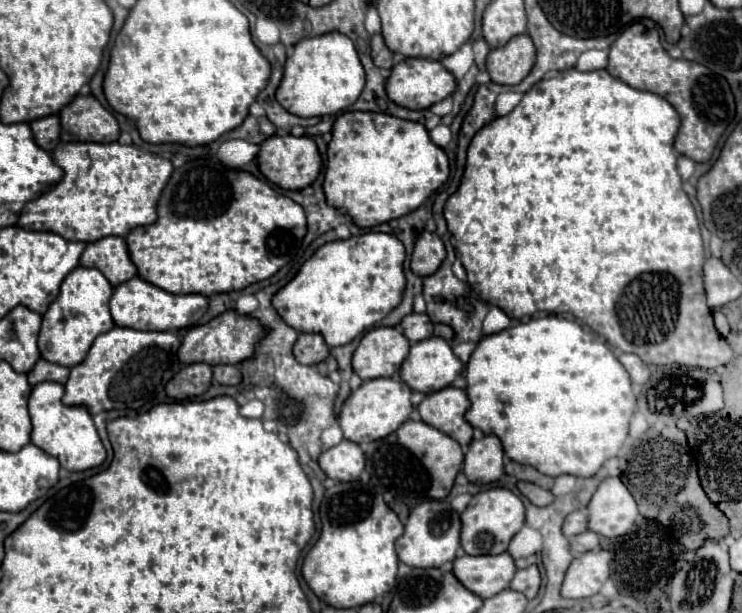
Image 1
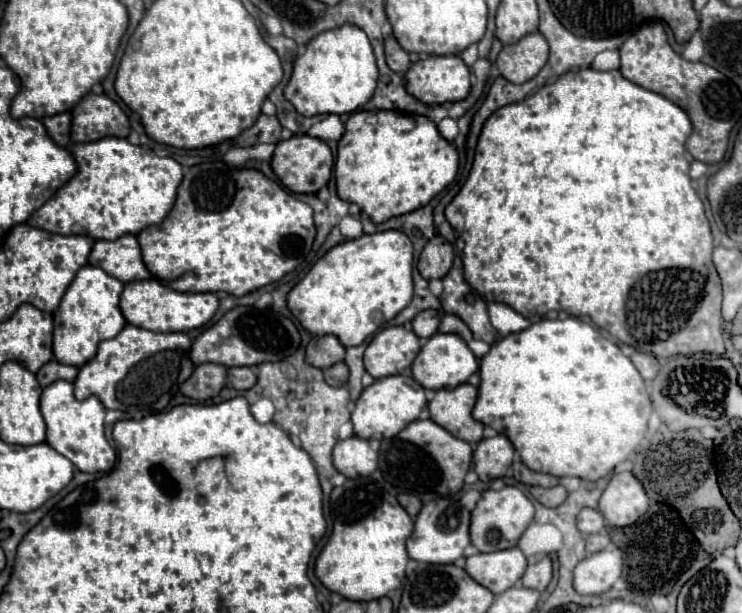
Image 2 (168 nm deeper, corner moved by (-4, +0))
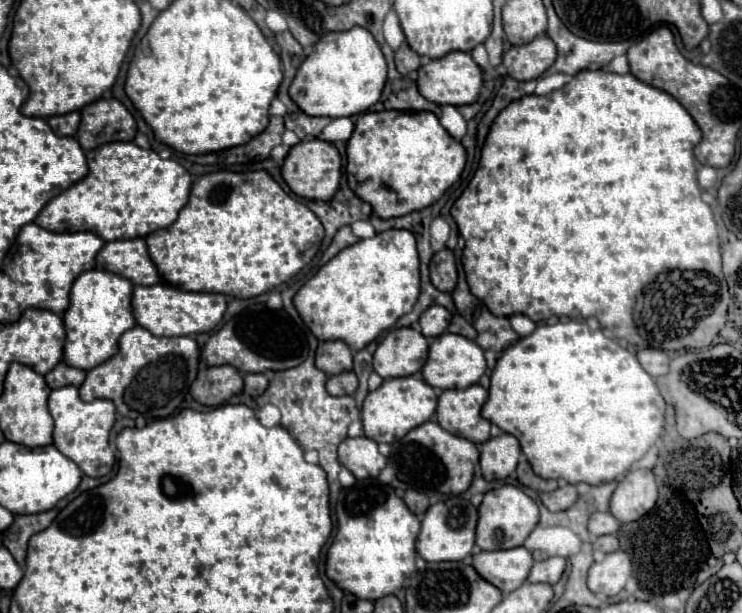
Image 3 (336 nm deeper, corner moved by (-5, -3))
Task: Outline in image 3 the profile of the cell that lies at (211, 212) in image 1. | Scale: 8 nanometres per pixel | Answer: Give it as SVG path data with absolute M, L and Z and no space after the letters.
M214 171L196 179L190 199L178 219L170 227L150 233L146 237L146 245L158 273L166 283L184 287L184 291L208 291L250 299L292 279L314 259L322 237L324 229L318 217L306 205L292 199L266 171L252 171L246 175Z

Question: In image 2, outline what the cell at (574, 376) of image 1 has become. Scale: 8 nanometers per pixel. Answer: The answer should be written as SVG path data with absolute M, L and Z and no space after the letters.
M573 316L539 320L529 328L495 342L481 358L481 384L473 418L505 434L519 452L523 464L551 476L577 476L599 480L619 462L627 460L645 436L651 416L651 400L645 382L621 348L597 328Z

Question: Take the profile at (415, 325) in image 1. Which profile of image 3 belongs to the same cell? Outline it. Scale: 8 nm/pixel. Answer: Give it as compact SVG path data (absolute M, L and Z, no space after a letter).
M432 305L422 313L422 317L418 321L420 331L422 331L424 337L438 337L438 335L442 335L446 331L450 319L452 319L452 315L444 307Z

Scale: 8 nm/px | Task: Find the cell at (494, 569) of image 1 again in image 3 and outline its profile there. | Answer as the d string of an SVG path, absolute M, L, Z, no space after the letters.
M524 547L506 551L482 551L474 555L472 561L472 567L478 571L478 575L498 587L502 595L518 589L526 581L532 565L532 555Z

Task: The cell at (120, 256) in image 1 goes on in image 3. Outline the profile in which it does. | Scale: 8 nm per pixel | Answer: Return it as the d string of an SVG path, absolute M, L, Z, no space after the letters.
M142 237L106 243L98 253L98 265L126 277L132 285L154 285L160 281Z

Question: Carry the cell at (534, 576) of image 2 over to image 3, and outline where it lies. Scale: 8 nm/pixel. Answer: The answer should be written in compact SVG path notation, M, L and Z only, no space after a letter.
M550 557L546 561L534 563L534 567L528 575L528 581L530 583L550 583L550 585L554 585L560 579L564 569L566 569L566 559Z

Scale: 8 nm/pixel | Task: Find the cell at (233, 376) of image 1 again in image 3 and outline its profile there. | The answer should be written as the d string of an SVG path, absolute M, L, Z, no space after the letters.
M248 373L242 379L244 379L244 393L248 393L250 397L258 397L268 387L268 377L264 373Z

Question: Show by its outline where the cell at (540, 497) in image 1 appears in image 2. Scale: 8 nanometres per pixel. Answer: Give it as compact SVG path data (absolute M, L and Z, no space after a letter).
M557 484L557 486L553 486L553 488L533 486L533 488L531 488L531 494L533 494L533 498L537 498L537 500L539 500L543 506L547 506L547 508L555 508L555 506L563 504L563 500L567 498L567 490L565 490L561 484Z

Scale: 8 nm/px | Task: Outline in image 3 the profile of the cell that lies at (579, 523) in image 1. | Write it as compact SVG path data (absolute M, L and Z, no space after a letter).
M592 513L588 519L588 531L596 537L616 533L618 527L620 527L618 521L610 513Z

